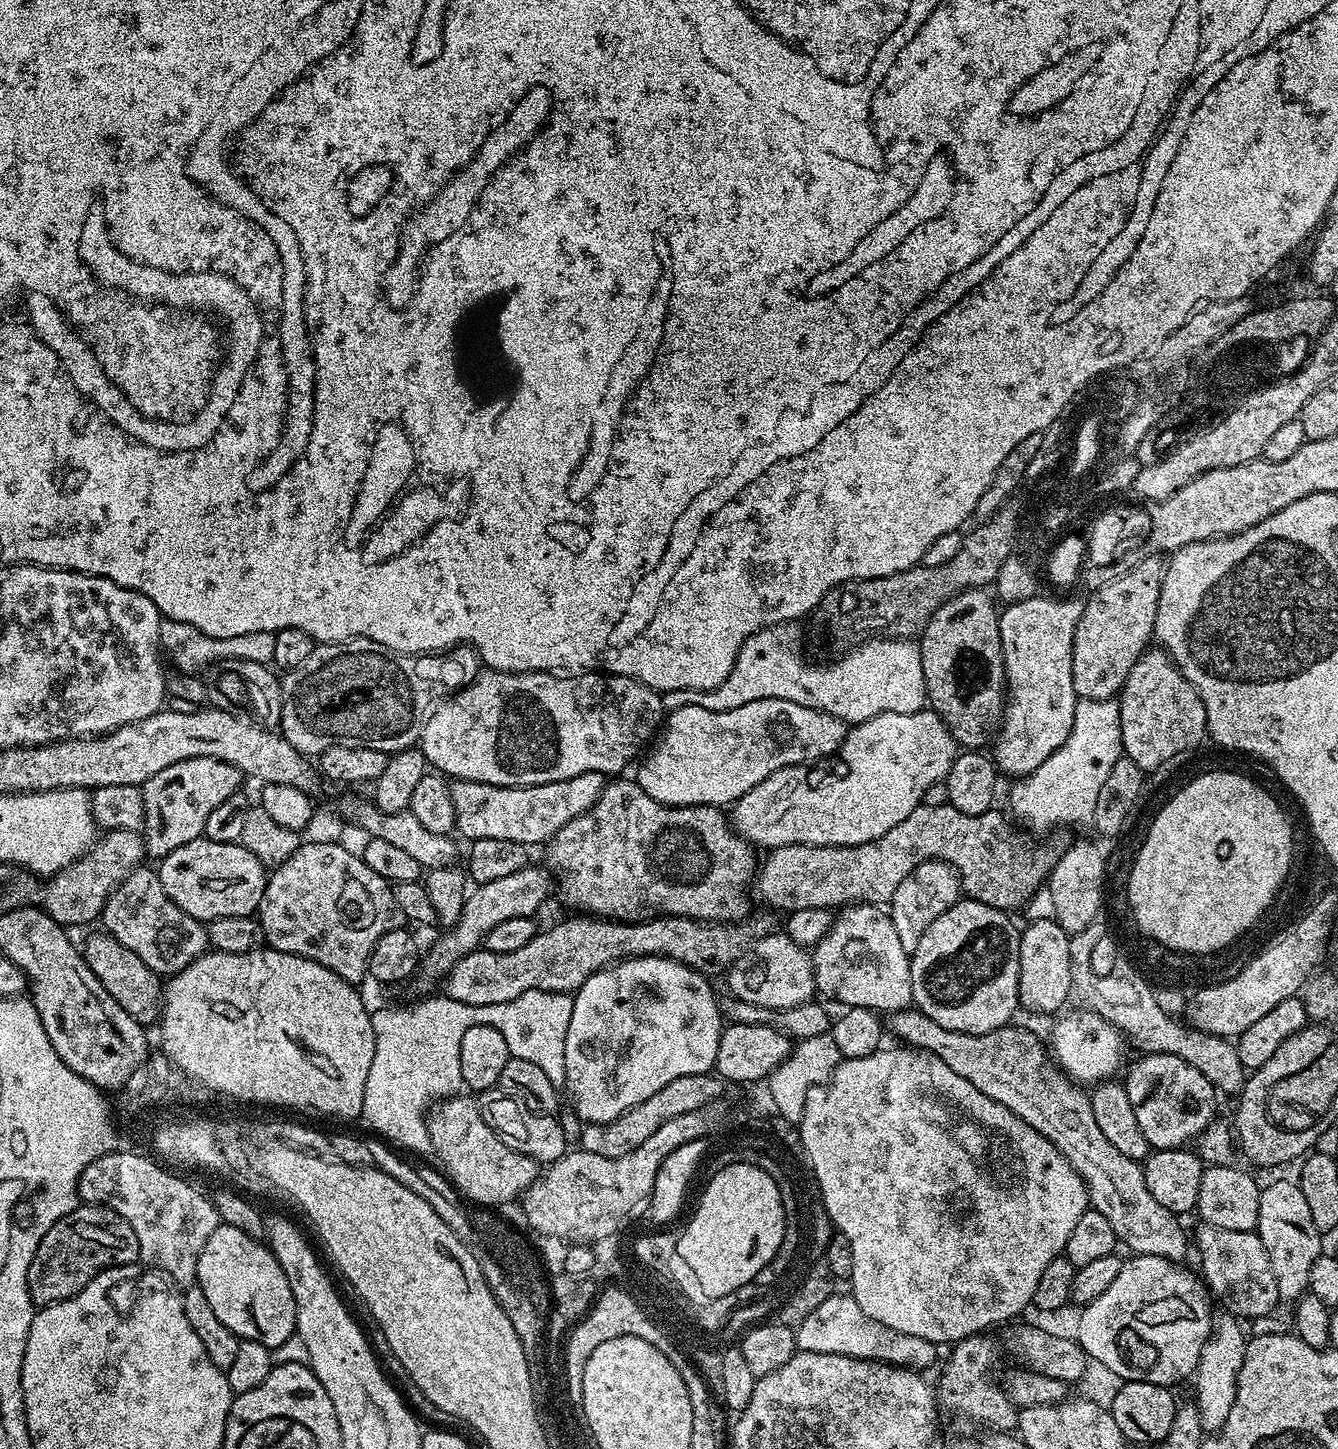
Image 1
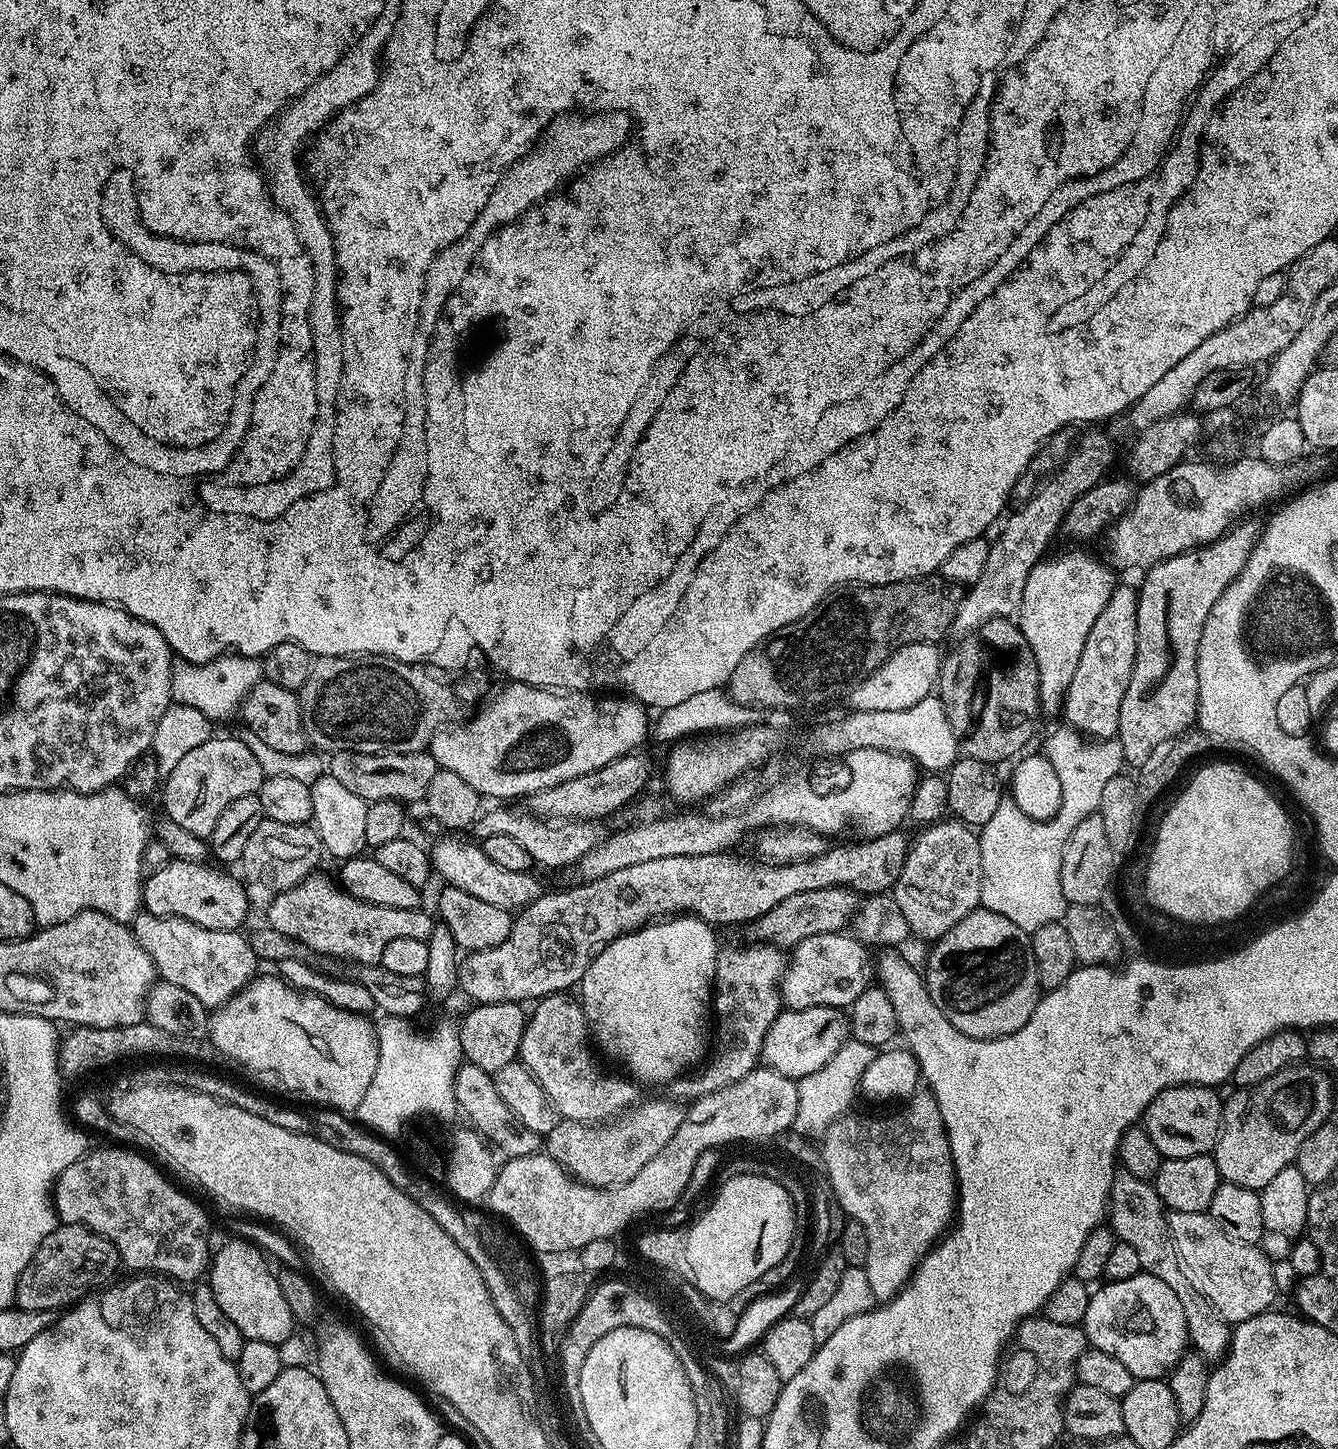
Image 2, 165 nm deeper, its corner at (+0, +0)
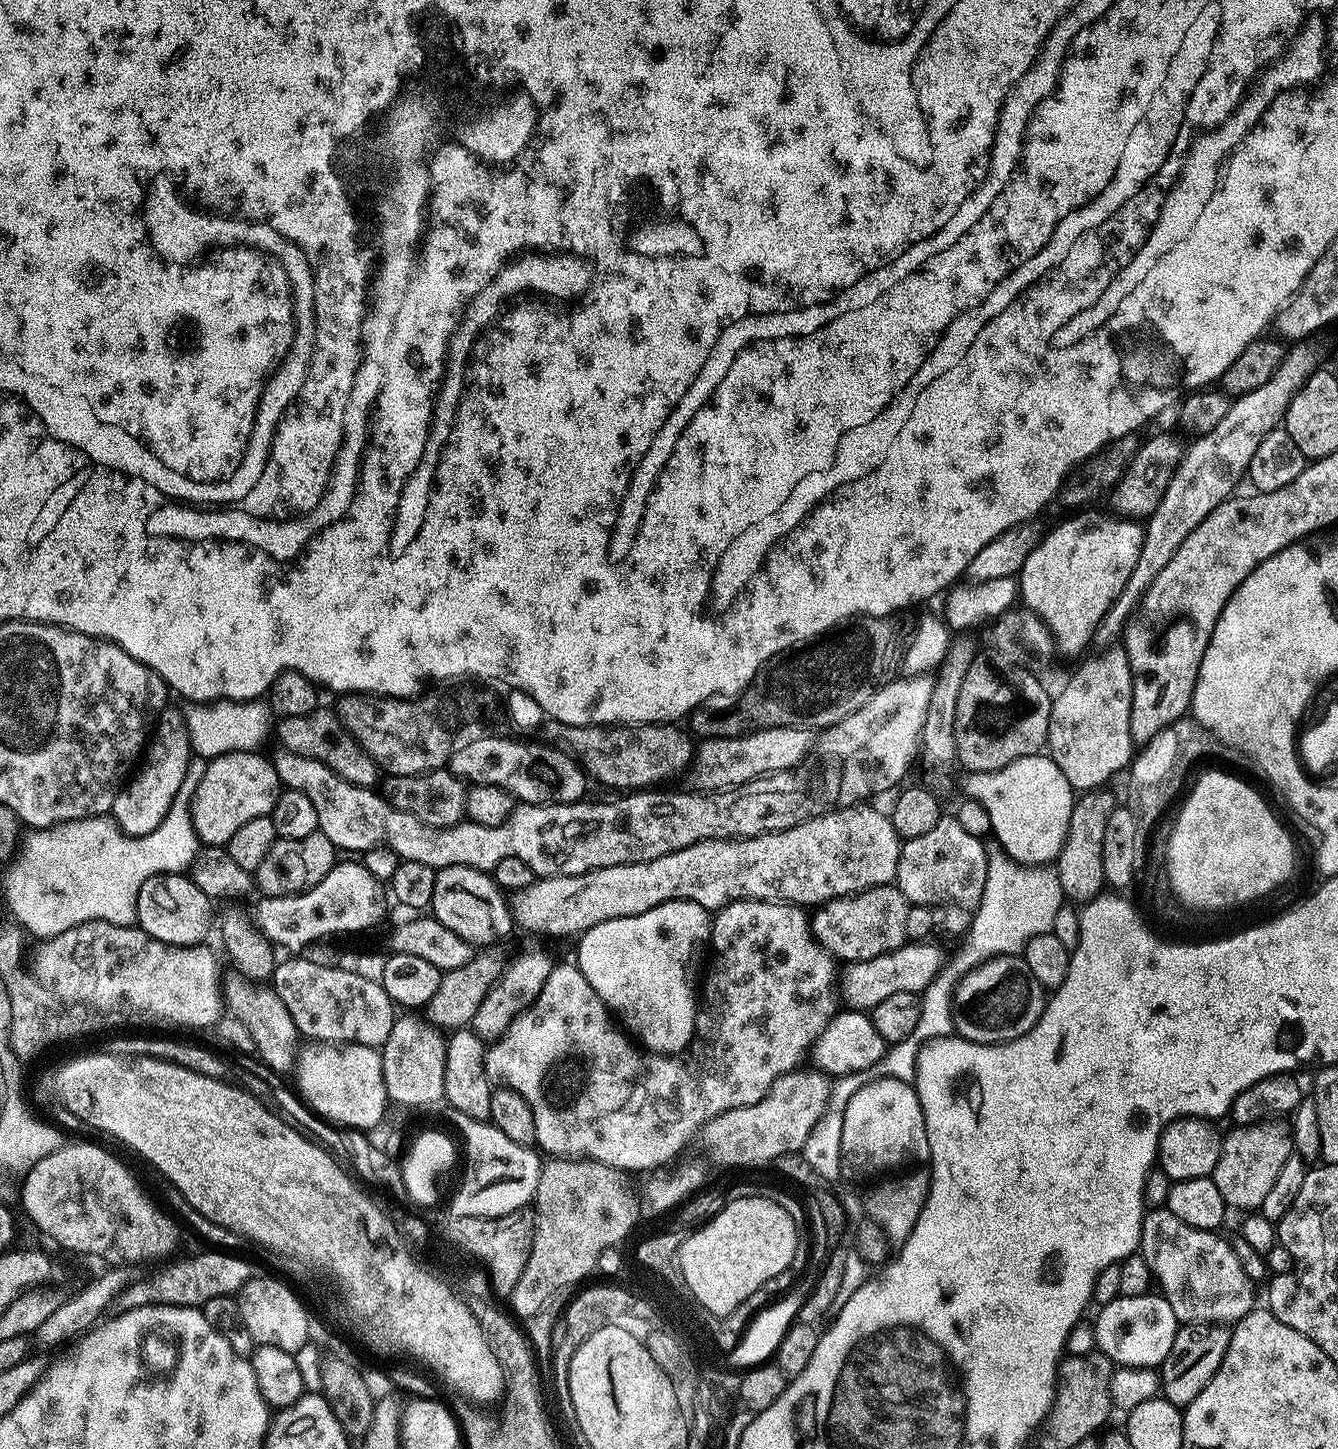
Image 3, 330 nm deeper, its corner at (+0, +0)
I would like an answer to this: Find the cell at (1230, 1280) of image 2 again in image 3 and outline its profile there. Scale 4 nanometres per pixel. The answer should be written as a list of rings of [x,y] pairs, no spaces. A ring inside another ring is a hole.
[[[1167,1206],[1145,1211],[1138,1252],[1146,1258],[1158,1288],[1160,1284],[1159,1291],[1172,1304],[1177,1321],[1228,1326],[1257,1307],[1257,1285],[1248,1277],[1246,1270],[1242,1270],[1242,1262],[1238,1262],[1238,1254],[1234,1254],[1231,1243],[1227,1239],[1224,1241],[1220,1234],[1216,1230],[1207,1232],[1186,1226],[1182,1218],[1174,1218],[1174,1214],[1170,1214]]]

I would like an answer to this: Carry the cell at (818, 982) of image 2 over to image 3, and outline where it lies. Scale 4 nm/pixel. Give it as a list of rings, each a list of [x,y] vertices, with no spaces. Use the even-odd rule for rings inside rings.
[[[905,942],[900,948],[869,960],[854,960],[848,968],[839,973],[838,996],[844,1000],[849,1009],[870,1010],[882,1002],[882,998],[890,998],[890,994],[903,992],[923,993],[924,987],[937,976],[942,967],[940,948],[929,942]]]

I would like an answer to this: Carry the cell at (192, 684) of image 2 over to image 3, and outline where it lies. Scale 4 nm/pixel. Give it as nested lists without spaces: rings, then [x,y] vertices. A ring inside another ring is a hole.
[[[219,698],[196,702],[188,707],[184,713],[193,751],[207,760],[224,753],[255,752],[272,732],[271,707],[260,698],[246,701]]]

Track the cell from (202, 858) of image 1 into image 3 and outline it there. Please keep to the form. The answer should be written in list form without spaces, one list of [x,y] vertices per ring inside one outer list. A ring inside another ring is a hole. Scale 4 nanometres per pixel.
[[[161,874],[142,882],[136,903],[136,924],[147,936],[167,944],[191,946],[207,941],[212,928],[213,901],[184,874]]]

